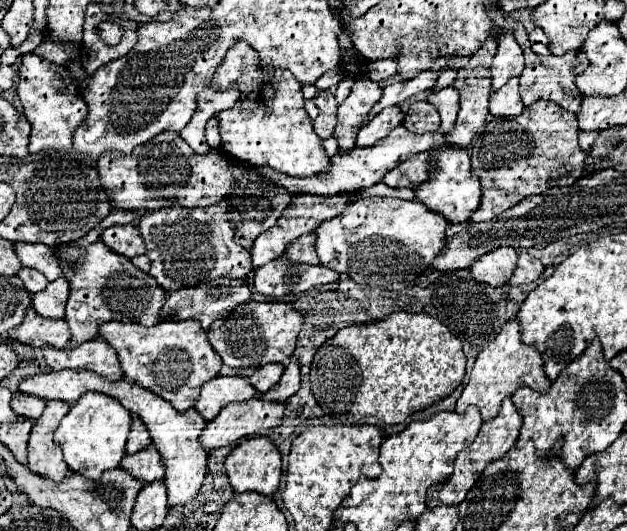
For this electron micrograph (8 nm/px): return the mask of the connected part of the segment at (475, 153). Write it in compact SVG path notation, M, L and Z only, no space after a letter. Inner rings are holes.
M539 100L531 106L527 106L523 110L523 114L519 114L517 118L493 118L485 126L485 132L481 132L477 136L477 140L473 140L469 146L471 170L473 170L473 176L479 178L481 192L483 192L481 204L479 204L477 212L473 212L471 222L491 220L493 216L505 212L507 208L515 206L517 202L525 200L531 194L541 194L549 186L569 186L569 184L577 182L581 176L587 176L589 170L587 170L585 160L589 156L589 150L579 148L577 134L579 134L579 128L577 128L575 114L567 112L557 102L549 102L549 100Z

